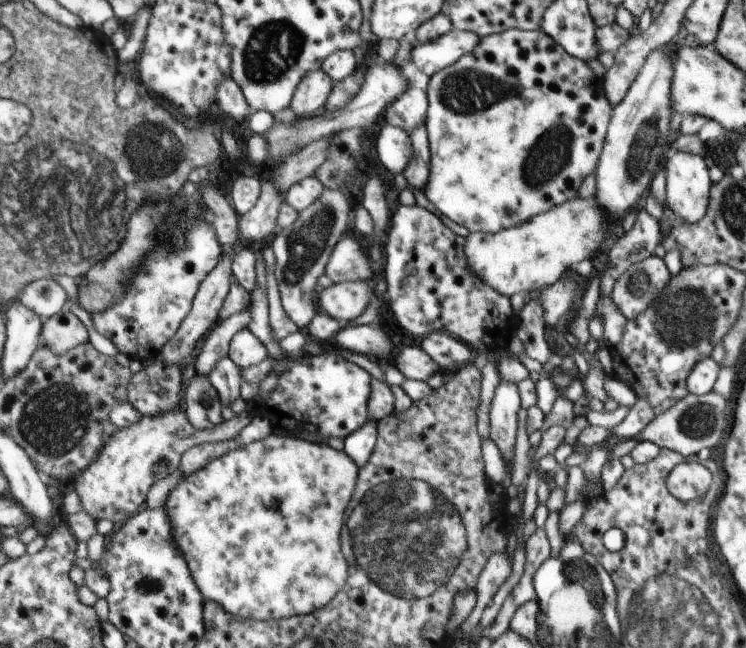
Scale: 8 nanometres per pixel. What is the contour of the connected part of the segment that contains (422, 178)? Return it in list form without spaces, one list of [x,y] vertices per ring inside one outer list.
[[[421,126],[409,135],[412,137],[413,158],[403,174],[410,186],[423,192],[432,175],[432,149],[429,147],[428,129]]]

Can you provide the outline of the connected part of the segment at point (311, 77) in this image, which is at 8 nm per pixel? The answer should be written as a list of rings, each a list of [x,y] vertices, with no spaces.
[[[322,68],[310,71],[296,91],[292,110],[300,118],[310,118],[321,112],[333,86],[333,78]]]

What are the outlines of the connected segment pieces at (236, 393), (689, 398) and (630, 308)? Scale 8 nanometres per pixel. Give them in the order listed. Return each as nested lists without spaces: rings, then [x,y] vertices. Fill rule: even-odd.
[[[232,357],[222,359],[218,366],[211,372],[209,378],[219,390],[225,406],[234,404],[242,396],[242,382],[244,382],[244,370]]]
[[[710,391],[705,395],[688,393],[666,412],[656,415],[636,436],[635,441],[650,441],[660,448],[679,452],[682,459],[693,459],[702,448],[714,448],[722,440],[722,432],[728,426],[722,394]]]
[[[654,254],[632,263],[615,282],[610,295],[627,320],[635,319],[649,307],[671,278],[663,258]]]

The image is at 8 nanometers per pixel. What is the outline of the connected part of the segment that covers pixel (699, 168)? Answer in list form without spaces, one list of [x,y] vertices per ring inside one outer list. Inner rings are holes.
[[[684,151],[671,152],[664,166],[666,171],[666,201],[678,219],[689,223],[698,223],[706,212],[708,204],[708,190],[713,186],[708,176],[706,162],[700,158],[700,155],[687,153]]]

